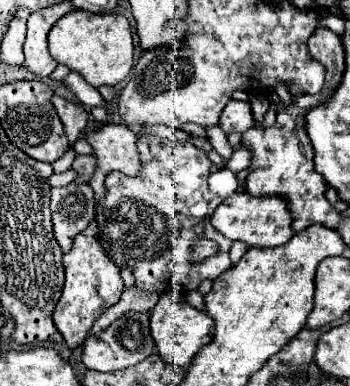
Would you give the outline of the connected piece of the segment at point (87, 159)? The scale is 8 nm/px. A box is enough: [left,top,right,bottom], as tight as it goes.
[73,156,95,182]

